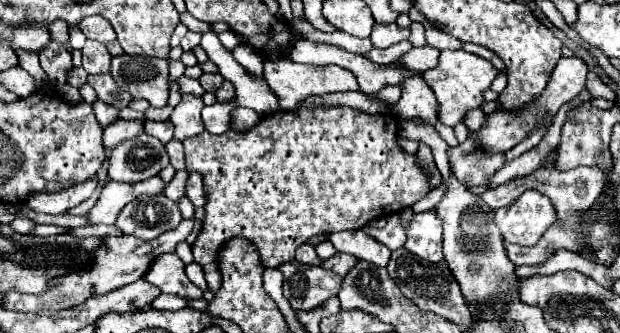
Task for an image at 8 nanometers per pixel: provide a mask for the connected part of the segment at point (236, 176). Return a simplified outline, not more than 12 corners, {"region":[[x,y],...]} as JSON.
{"region":[[334,105],[184,139],[192,245],[264,267],[432,191],[398,121]]}

